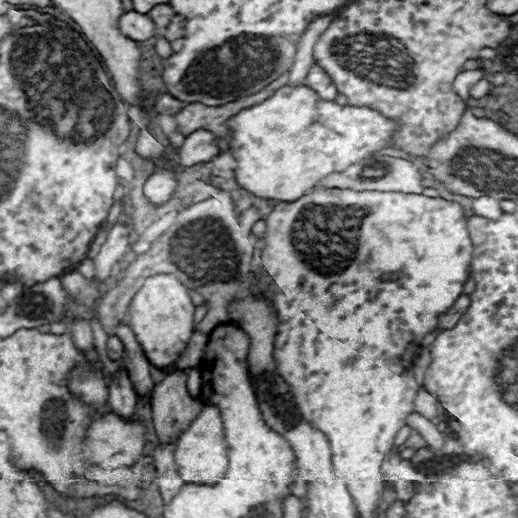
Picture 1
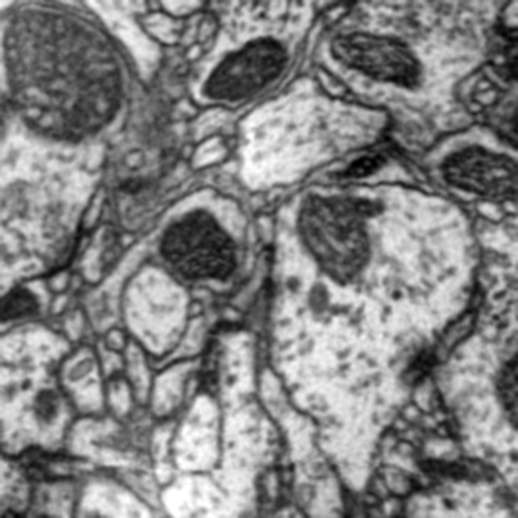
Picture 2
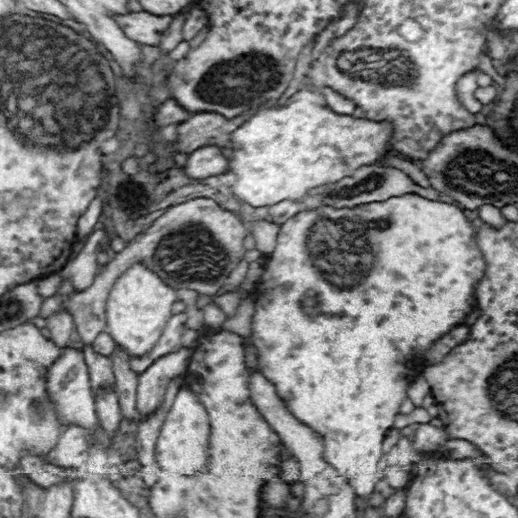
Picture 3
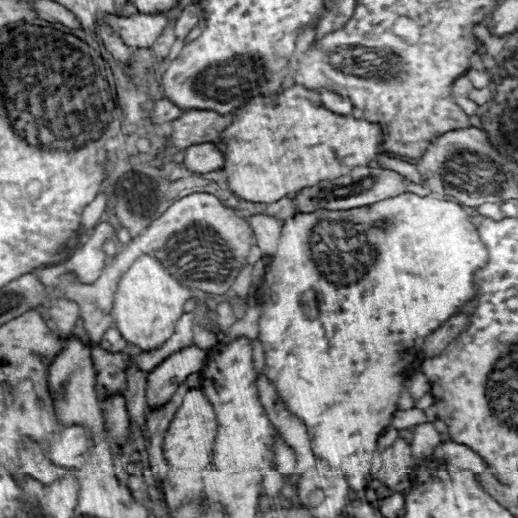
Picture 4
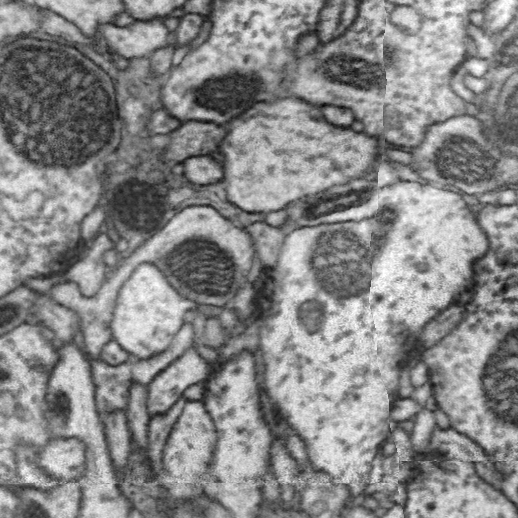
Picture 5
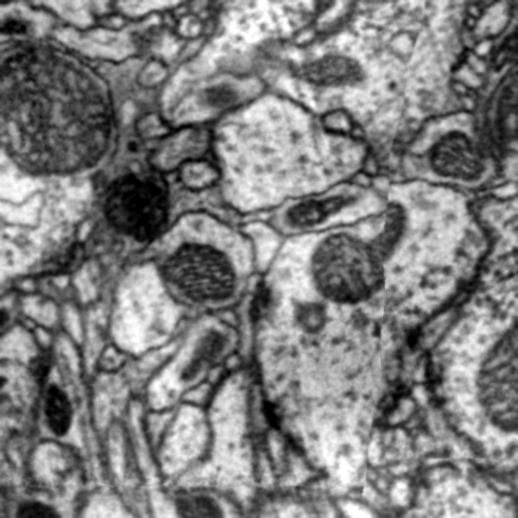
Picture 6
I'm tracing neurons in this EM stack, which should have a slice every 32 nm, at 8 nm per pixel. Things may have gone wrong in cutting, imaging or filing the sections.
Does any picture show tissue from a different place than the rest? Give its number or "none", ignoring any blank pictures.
none

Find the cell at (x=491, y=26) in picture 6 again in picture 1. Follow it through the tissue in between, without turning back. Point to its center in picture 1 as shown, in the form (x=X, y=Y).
(x=509, y=0)

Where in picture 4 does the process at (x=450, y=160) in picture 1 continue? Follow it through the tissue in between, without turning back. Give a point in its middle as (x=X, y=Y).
(x=462, y=164)

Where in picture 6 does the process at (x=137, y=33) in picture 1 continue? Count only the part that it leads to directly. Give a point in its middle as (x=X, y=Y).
(x=100, y=45)

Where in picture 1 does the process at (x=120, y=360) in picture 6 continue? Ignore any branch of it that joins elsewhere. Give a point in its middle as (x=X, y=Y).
(x=116, y=350)

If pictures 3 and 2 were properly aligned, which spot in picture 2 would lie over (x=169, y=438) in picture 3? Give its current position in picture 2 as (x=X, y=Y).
(x=184, y=436)

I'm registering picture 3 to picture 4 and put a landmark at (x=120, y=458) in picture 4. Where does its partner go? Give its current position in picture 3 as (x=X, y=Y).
(x=114, y=459)

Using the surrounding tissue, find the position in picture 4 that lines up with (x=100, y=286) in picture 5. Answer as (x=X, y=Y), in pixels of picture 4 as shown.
(x=100, y=275)

